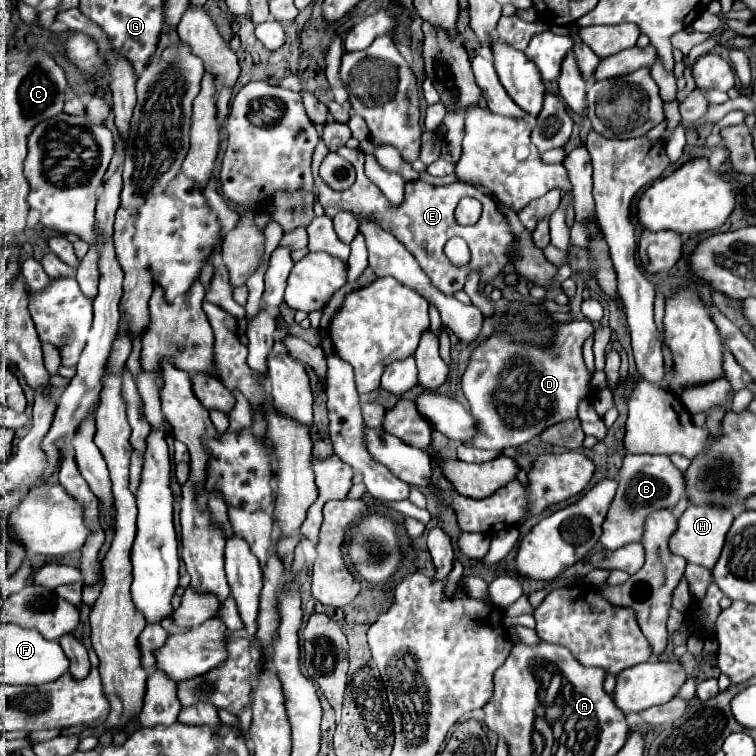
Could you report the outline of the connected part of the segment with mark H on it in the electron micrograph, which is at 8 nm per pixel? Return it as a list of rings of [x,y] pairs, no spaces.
[[[699,504],[699,506],[689,506],[683,516],[679,518],[679,528],[677,532],[671,536],[671,552],[683,556],[689,564],[699,564],[705,568],[713,568],[715,562],[719,560],[723,542],[725,542],[725,534],[733,524],[733,510],[727,508],[715,508],[711,504]]]

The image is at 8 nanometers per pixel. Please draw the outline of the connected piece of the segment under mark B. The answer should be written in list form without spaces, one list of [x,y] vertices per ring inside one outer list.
[[[627,454],[617,480],[619,480],[619,488],[609,506],[609,514],[603,522],[603,534],[599,538],[605,550],[617,550],[629,542],[641,542],[641,532],[649,512],[655,512],[661,508],[665,510],[675,508],[679,498],[685,492],[683,472],[673,466],[669,456]]]

